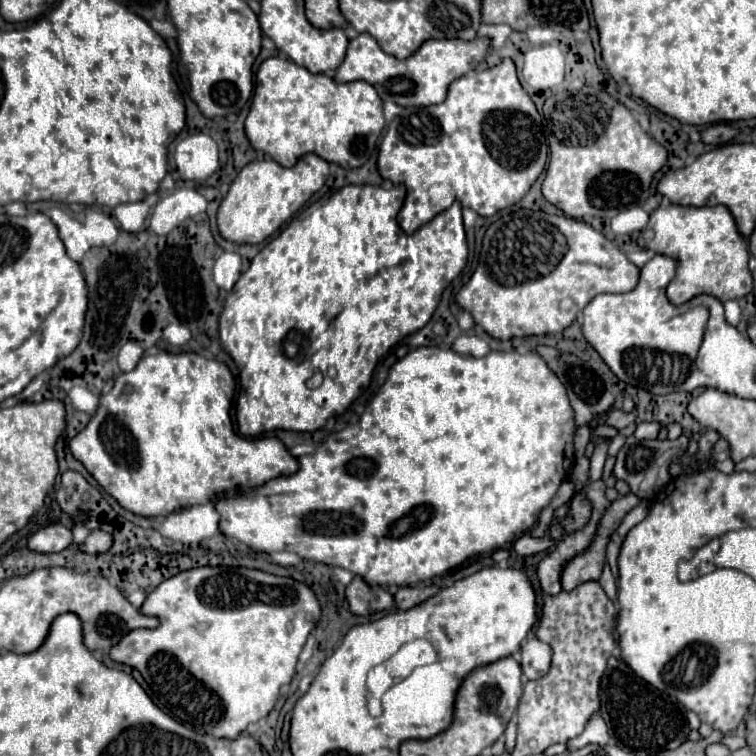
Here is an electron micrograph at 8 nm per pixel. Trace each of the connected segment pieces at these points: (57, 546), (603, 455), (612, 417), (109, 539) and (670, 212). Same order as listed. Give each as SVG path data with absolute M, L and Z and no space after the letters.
M51 522L49 526L37 530L35 534L29 536L27 548L35 552L61 552L73 542L73 530L59 524Z
M604 439L596 444L593 455L590 458L589 478L592 482L599 480L603 474L604 464L607 458L608 440Z
M611 410L605 418L605 424L611 426L611 428L617 428L617 430L623 430L625 426L629 426L631 422L635 422L635 410L631 414L625 414L621 410Z
M93 530L79 548L87 554L101 554L101 552L107 552L111 546L113 546L113 536L109 532Z
M659 206L637 242L641 248L671 256L676 261L675 277L667 286L667 298L675 306L681 306L699 294L715 296L719 302L739 300L753 290L753 278L747 268L747 240L739 234L727 206Z

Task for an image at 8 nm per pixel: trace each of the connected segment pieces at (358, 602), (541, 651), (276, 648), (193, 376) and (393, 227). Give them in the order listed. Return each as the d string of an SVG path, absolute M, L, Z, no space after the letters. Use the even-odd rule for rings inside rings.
M355 576L353 582L345 588L349 600L349 610L357 616L369 616L373 612L383 612L393 606L393 596L379 586L369 586L361 576Z
M530 634L521 644L521 668L529 680L537 680L549 672L551 648L541 642L535 634Z
M219 566L191 568L163 580L147 596L141 612L145 616L157 616L159 626L125 634L109 652L111 660L137 668L163 712L215 738L237 738L247 724L265 718L273 710L279 688L291 682L299 652L321 616L315 594L301 582L261 570Z
M157 352L143 354L131 372L115 378L113 388L99 398L97 412L89 424L69 440L73 456L87 468L87 472L129 512L139 516L167 516L173 510L205 504L237 486L251 488L265 484L271 478L287 476L297 470L297 458L289 454L277 438L241 438L233 428L230 410L236 380L231 370L197 352Z
M399 184L385 190L379 186L343 186L341 190L333 192L331 200L327 204L313 204L307 208L307 216L301 220L301 228L289 226L277 236L273 238L253 260L247 272L241 274L241 278L237 280L237 284L233 286L233 290L229 292L227 300L225 300L225 308L219 316L218 331L221 336L221 344L223 348L231 354L231 358L237 362L239 366L239 396L237 396L237 404L235 404L235 418L237 418L237 428L243 436L261 436L271 433L271 430L295 430L295 432L313 432L325 426L327 418L331 416L339 416L343 414L351 402L369 386L371 382L371 374L377 366L379 360L385 358L385 355L391 353L393 346L399 343L401 338L405 338L407 334L417 332L419 328L423 328L439 300L443 290L447 288L447 284L461 272L461 268L467 262L467 240L465 240L465 230L463 230L463 220L461 220L461 204L455 200L453 206L449 206L447 210L443 210L441 214L437 214L433 220L429 220L423 228L419 228L417 232L413 232L411 236L407 236L397 221L397 216L403 206L403 194L405 194L405 186ZM335 366L337 370L337 378L325 378L325 382L321 384L321 388L309 390L305 386L307 378L319 370L323 374L327 374L327 368Z

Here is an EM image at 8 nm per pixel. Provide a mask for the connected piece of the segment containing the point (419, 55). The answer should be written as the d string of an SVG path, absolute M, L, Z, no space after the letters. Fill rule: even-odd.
M357 34L351 38L347 56L343 64L337 68L335 80L337 82L355 82L355 80L365 80L375 90L383 100L391 100L399 106L431 106L431 104L441 104L447 96L449 84L475 70L475 66L485 58L489 50L489 38L477 36L475 40L425 40L419 50L405 58L393 58L391 54L385 54L379 44L369 36L369 34Z

